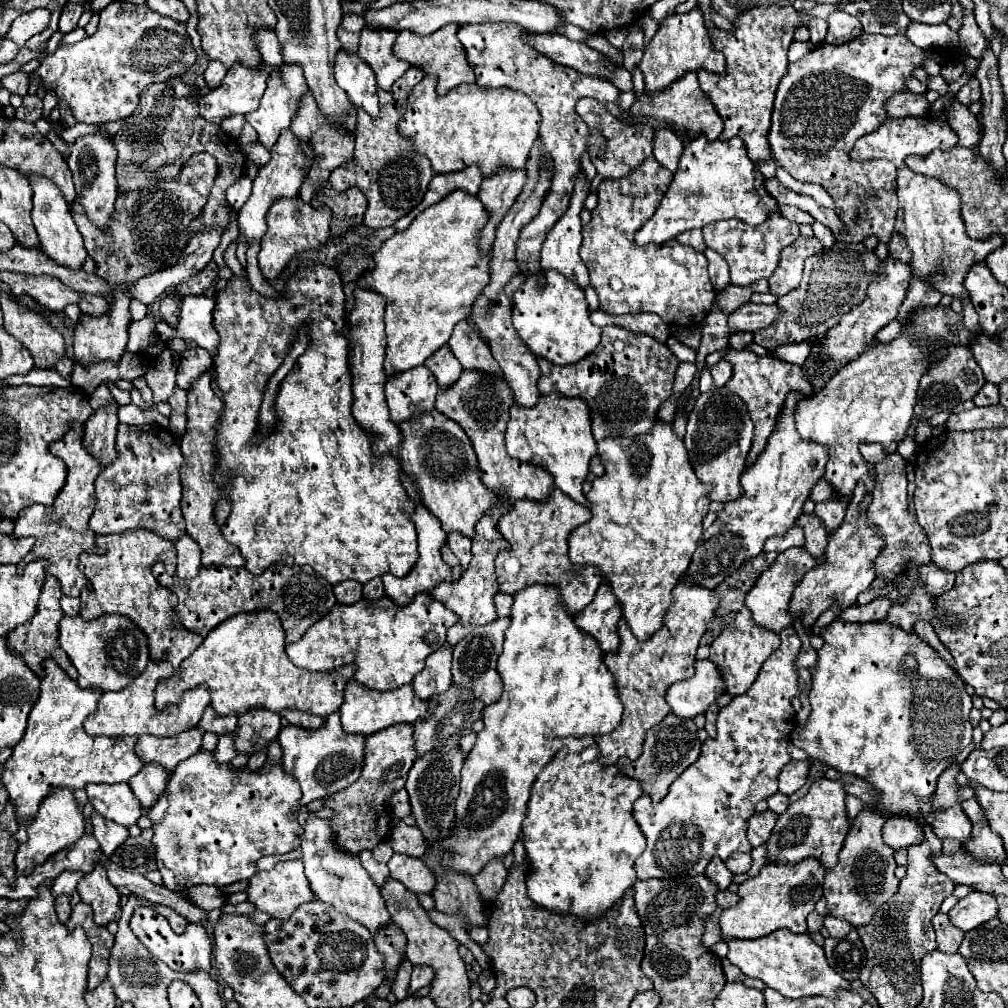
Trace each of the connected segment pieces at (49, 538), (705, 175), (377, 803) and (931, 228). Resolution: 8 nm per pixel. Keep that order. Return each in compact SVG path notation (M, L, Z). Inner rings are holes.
M72 422L72 428L64 434L64 438L50 444L50 452L54 456L58 456L60 460L64 460L66 470L68 470L66 484L60 490L60 494L56 496L54 504L48 508L24 508L24 510L20 510L18 518L14 520L14 538L20 538L20 536L36 538L34 548L18 564L20 570L32 560L46 558L50 562L46 572L58 578L62 592L66 596L80 596L80 590L88 584L86 576L78 568L78 556L82 552L92 552L96 546L96 536L90 530L88 520L92 516L94 502L96 502L94 480L100 474L102 464L100 464L100 460L94 460L94 456L86 450L82 436L84 436L84 426L80 422Z
M698 136L684 144L680 168L674 174L670 190L660 200L654 216L636 232L636 244L662 244L684 230L704 228L712 222L730 218L758 226L774 212L778 212L778 204L766 192L764 176L750 162L744 142L740 138L708 142L704 136Z
M400 724L390 726L388 730L380 730L366 738L366 758L364 758L364 774L352 786L332 794L326 800L326 806L336 812L332 818L338 846L348 850L350 854L360 854L364 848L374 848L380 844L388 830L390 830L390 814L388 814L388 800L390 796L404 786L406 774L416 760L416 744L414 744L414 726ZM368 824L368 826L366 826ZM370 826L376 826L370 834ZM376 842L376 844L374 844Z
M908 168L898 170L898 216L888 250L890 256L912 262L914 276L928 278L940 292L960 298L966 294L962 282L970 266L976 260L984 260L990 254L990 246L998 248L1004 242L1006 238L1000 234L994 234L988 240L968 238L960 216L960 194L954 188Z

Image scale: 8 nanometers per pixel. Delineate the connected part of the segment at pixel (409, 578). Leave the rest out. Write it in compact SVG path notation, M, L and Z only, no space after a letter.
M402 472L402 474L400 474L400 482L402 482L402 486L406 488L408 498L414 502L412 522L414 522L416 532L418 532L418 554L420 554L420 556L418 556L416 566L414 566L406 576L398 578L398 576L394 576L394 574L384 574L382 580L384 580L384 590L386 590L386 596L388 596L388 598L392 598L396 604L408 604L418 592L428 592L428 590L432 590L436 584L440 584L442 580L450 580L450 566L448 566L448 564L442 560L442 556L440 556L440 548L446 544L446 534L444 534L444 530L440 528L438 518L434 518L434 516L428 512L428 508L422 504L420 494L418 494L418 488L416 488L416 484L410 480L408 474Z

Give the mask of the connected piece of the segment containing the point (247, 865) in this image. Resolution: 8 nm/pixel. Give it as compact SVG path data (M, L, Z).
M206 750L194 754L188 762L180 762L180 766L170 772L162 796L146 812L152 820L152 844L156 846L156 864L162 874L162 884L170 890L188 890L200 884L222 888L240 880L250 880L258 872L256 862L262 856L288 854L300 846L304 834L304 828L298 824L298 814L302 810L300 798L300 784L284 770L282 762L266 762L260 770L252 772L248 766L234 768L232 764L220 764L214 760L214 752Z

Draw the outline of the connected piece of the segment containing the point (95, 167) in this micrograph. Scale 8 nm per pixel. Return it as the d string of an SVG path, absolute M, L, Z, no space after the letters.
M96 130L88 136L80 136L76 138L76 142L70 146L70 156L68 156L68 166L72 170L74 176L74 184L76 184L76 194L78 194L78 202L86 208L86 214L92 222L96 222L96 226L104 226L108 224L108 218L112 216L112 206L118 194L118 186L116 186L116 148L112 138L102 132Z

